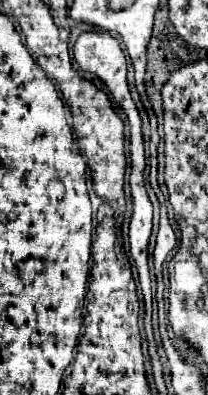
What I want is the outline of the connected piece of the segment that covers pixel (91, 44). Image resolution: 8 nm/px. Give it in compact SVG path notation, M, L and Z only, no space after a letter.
M84 32L78 36L76 44L74 44L74 60L80 68L86 68L86 72L92 72L96 74L110 90L112 98L122 106L122 110L128 114L128 120L130 120L130 126L140 126L136 122L140 122L140 116L138 116L138 108L130 96L130 90L128 90L128 80L126 80L126 58L122 54L122 48L118 44L116 38L112 38L110 34L104 34L104 32Z

